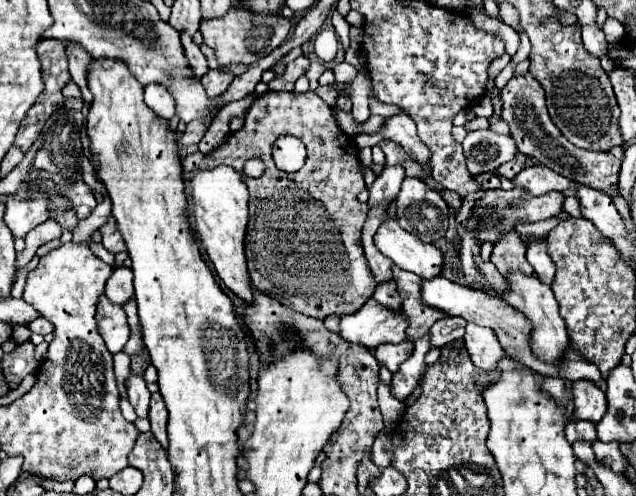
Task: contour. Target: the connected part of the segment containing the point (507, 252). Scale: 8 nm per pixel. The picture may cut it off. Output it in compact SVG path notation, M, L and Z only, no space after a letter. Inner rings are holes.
M511 230L495 242L491 262L497 266L497 270L503 276L507 276L511 270L521 270L525 274L533 274L533 268L527 262L525 252L527 252L527 246L525 246L523 238L515 230Z

